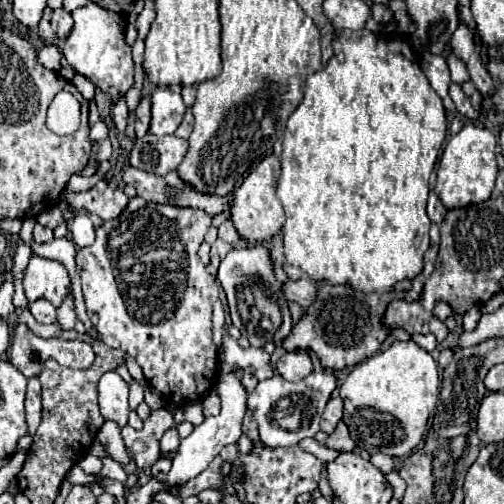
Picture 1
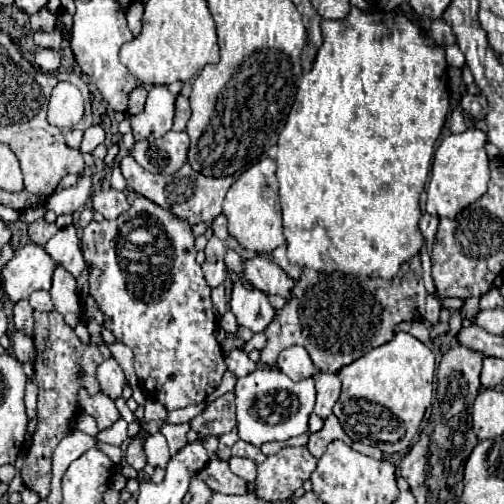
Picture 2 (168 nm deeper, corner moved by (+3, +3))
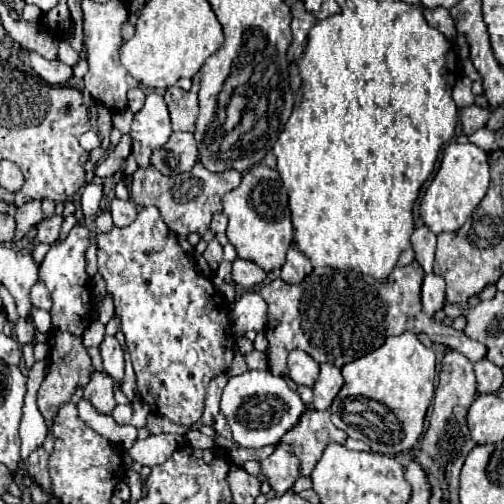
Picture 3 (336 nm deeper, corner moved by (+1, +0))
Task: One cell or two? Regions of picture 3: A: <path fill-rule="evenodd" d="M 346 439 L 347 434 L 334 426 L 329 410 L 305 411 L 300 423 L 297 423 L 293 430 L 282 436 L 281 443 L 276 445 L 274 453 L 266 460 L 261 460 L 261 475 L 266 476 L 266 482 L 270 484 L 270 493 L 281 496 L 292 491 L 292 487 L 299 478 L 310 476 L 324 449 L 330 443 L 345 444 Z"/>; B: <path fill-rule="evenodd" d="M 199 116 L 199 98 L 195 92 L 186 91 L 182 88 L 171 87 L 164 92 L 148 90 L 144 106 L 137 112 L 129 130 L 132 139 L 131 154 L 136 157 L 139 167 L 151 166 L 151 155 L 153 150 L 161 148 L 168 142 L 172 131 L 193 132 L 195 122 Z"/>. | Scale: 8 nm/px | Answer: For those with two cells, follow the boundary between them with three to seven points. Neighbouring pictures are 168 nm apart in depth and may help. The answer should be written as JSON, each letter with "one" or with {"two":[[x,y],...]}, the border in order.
{"A":{"two":[[281,443],[286,442],[300,460],[300,472],[303,476]]},"B":{"two":[[163,92],[163,100],[167,106],[172,130]]}}

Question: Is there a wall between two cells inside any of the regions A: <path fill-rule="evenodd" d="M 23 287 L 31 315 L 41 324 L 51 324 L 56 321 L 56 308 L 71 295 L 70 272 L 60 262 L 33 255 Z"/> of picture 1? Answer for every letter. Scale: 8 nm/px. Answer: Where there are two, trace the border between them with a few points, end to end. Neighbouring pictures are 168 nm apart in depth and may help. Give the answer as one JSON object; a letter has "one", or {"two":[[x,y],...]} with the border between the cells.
{"A":{"two":[[28,303],[42,297],[55,309]]}}

